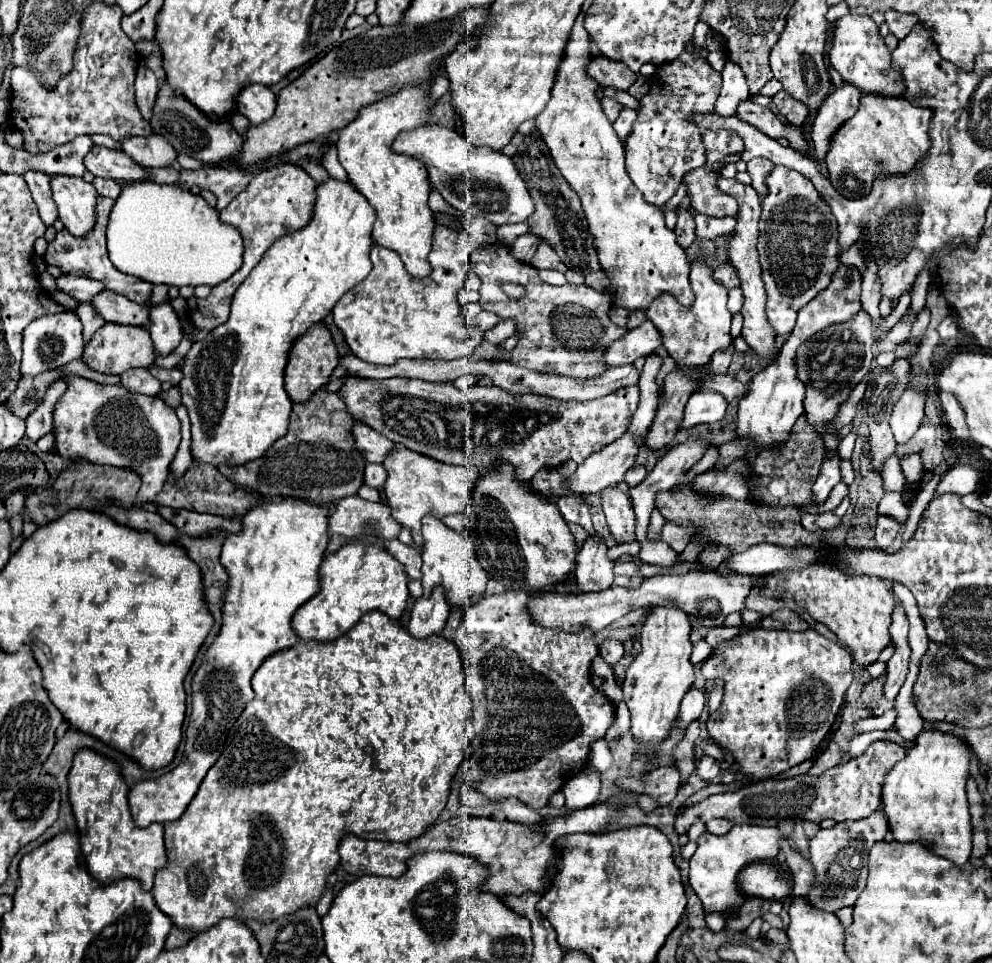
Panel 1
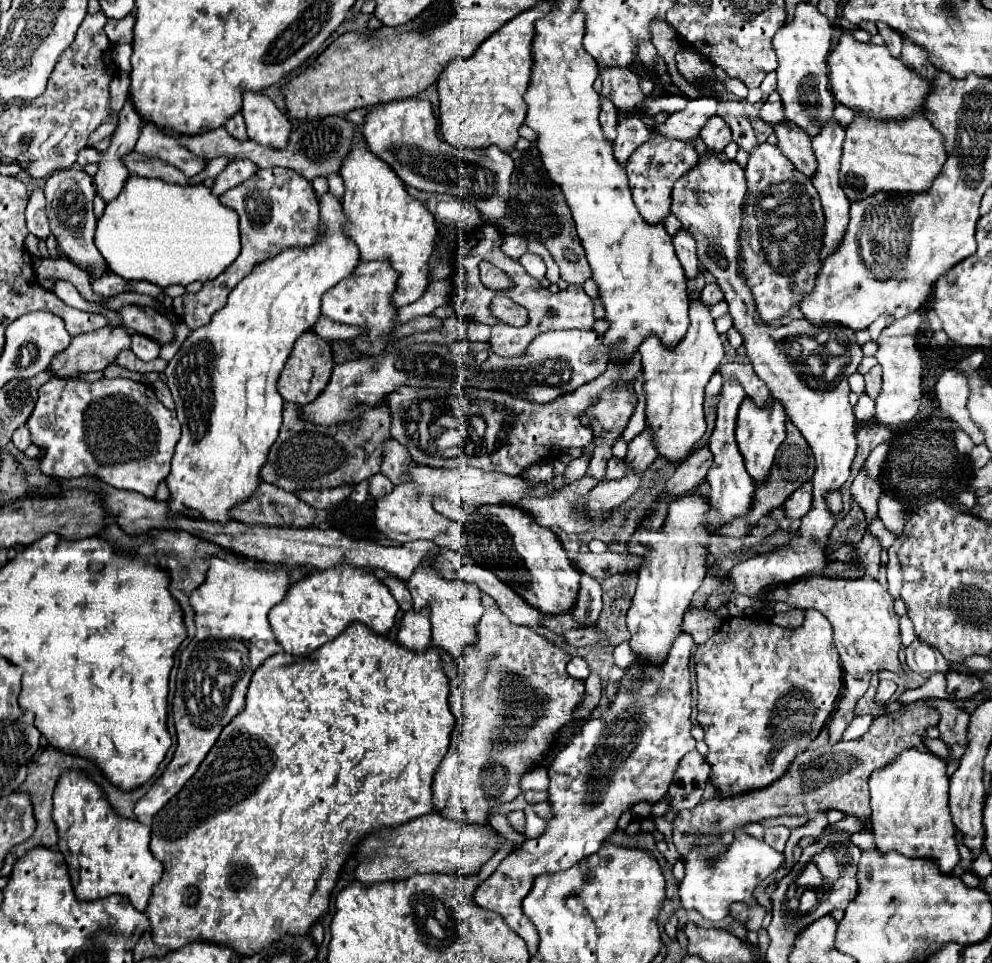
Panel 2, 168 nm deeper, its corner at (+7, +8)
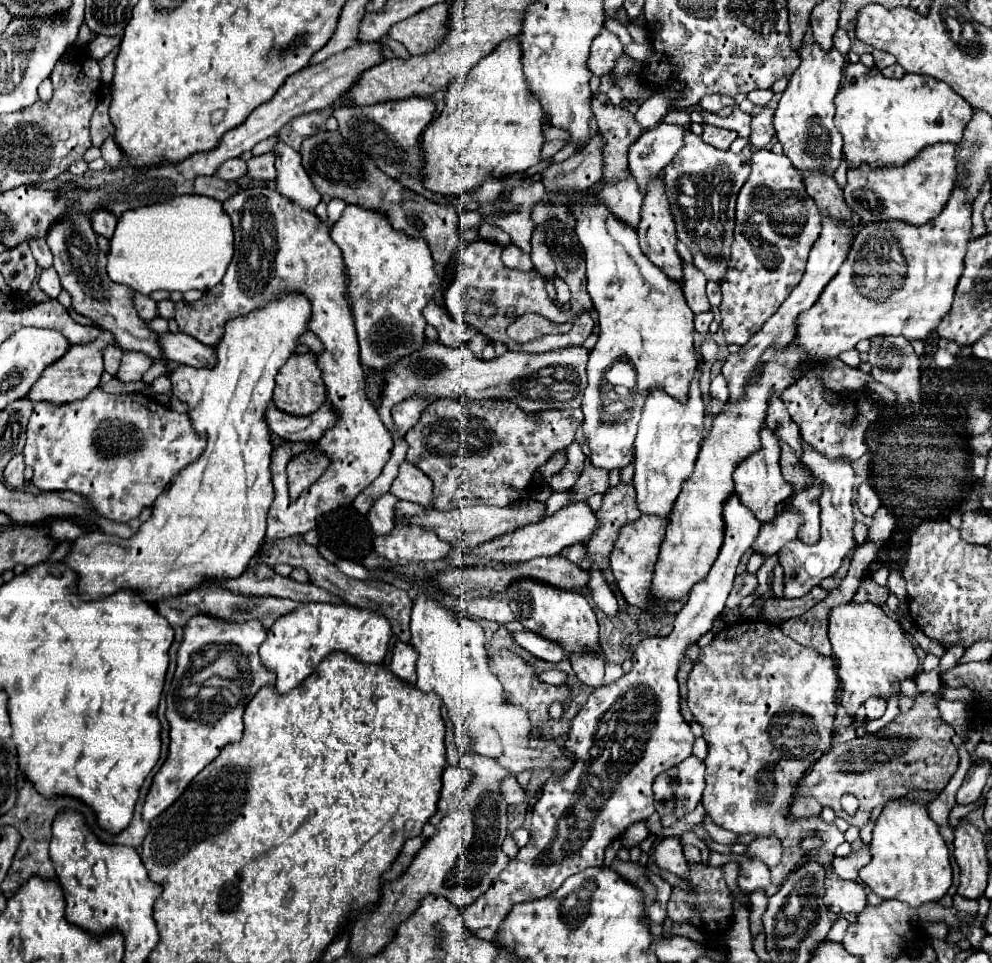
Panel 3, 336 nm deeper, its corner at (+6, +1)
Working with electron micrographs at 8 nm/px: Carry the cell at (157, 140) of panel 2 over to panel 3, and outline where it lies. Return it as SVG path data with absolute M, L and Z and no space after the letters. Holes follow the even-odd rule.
M230 159L230 161L226 161L224 165L220 165L220 169L218 169L218 177L220 179L226 179L226 181L232 181L232 179L240 179L240 177L244 177L248 173L248 169L246 169L246 161L242 161L242 159Z

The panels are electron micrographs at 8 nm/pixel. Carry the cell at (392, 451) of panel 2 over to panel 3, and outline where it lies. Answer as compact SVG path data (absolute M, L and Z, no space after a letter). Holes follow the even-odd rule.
M404 461L400 465L400 473L394 479L390 493L396 495L398 499L418 503L424 509L432 509L432 505L434 505L432 503L432 499L434 499L432 479L426 477L418 467L410 465L408 461Z

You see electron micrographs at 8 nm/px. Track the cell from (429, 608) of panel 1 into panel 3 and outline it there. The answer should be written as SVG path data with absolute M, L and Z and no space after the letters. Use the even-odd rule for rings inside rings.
M396 643L394 655L392 655L392 663L390 663L390 671L400 679L406 681L408 685L414 685L414 661L416 661L416 653L412 649L412 645L406 643Z

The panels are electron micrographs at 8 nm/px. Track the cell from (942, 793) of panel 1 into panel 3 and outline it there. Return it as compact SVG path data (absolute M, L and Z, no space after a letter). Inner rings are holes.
M904 799L888 801L876 819L872 843L872 861L860 869L860 879L884 899L898 899L910 907L940 901L952 885L952 867L948 861L946 841L938 833L938 825L928 817L926 807Z

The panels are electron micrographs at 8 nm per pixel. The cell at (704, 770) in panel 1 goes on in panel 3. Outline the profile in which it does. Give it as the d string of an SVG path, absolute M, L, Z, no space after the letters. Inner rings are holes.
M690 755L686 761L678 763L676 767L668 769L666 773L660 773L654 781L654 807L658 811L658 815L676 815L682 817L690 811L694 811L694 807L700 803L702 799L702 791L704 791L704 763L700 759L696 759L694 755Z

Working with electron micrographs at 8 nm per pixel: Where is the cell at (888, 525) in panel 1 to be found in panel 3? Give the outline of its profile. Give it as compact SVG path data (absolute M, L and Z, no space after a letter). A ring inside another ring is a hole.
M870 577L864 579L864 583L860 585L860 589L856 591L854 599L856 603L864 603L864 601L870 601L870 603L876 603L876 605L884 605L888 599L888 589L876 585Z

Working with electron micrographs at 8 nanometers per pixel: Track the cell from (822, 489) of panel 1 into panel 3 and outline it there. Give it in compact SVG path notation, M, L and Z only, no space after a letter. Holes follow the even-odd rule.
M780 513L774 525L762 525L758 537L752 543L752 551L762 557L776 555L788 541L792 541L802 525L802 517L798 513Z

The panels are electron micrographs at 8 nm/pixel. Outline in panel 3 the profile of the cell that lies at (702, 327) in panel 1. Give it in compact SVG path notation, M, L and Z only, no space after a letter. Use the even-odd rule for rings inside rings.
M698 369L690 385L690 395L686 405L672 401L672 397L662 391L650 391L646 397L646 405L638 425L638 437L634 443L636 505L644 515L656 515L668 519L674 501L680 493L682 481L686 481L686 477L690 477L694 469L694 461L698 457L700 443L704 439L704 401L700 397L700 375L702 371Z

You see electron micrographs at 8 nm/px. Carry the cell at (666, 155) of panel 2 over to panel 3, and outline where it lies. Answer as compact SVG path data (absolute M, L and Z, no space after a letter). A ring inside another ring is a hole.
M658 179L654 181L654 185L650 185L650 193L646 193L644 197L644 205L642 205L642 221L638 227L638 237L640 237L640 247L642 253L654 263L658 265L668 279L678 281L680 285L684 285L684 275L682 275L682 259L676 251L676 225L674 219L670 217L670 205L666 201L666 193L662 193L662 185L664 181Z

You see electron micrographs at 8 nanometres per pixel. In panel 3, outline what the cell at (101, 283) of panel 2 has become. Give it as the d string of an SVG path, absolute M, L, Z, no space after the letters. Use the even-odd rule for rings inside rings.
M136 293L134 307L138 309L138 315L140 315L144 321L152 321L152 319L156 319L156 317L158 317L156 301L152 301L148 295L140 295L140 293Z

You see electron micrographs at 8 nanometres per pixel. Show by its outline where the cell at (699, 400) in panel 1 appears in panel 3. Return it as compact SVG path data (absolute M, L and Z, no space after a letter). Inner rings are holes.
M718 375L718 377L714 377L714 379L712 379L712 383L710 383L710 393L712 393L712 397L714 397L714 399L718 399L718 401L722 401L722 403L726 403L726 401L728 401L730 391L728 391L726 379L724 379L722 375Z

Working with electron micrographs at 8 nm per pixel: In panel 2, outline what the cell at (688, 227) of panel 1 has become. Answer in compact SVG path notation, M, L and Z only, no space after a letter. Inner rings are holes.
M681 228L673 236L673 246L675 246L677 258L681 260L681 264L685 268L685 276L689 280L693 280L699 274L699 262L697 262L697 252L695 252L695 238L691 236L691 232Z

